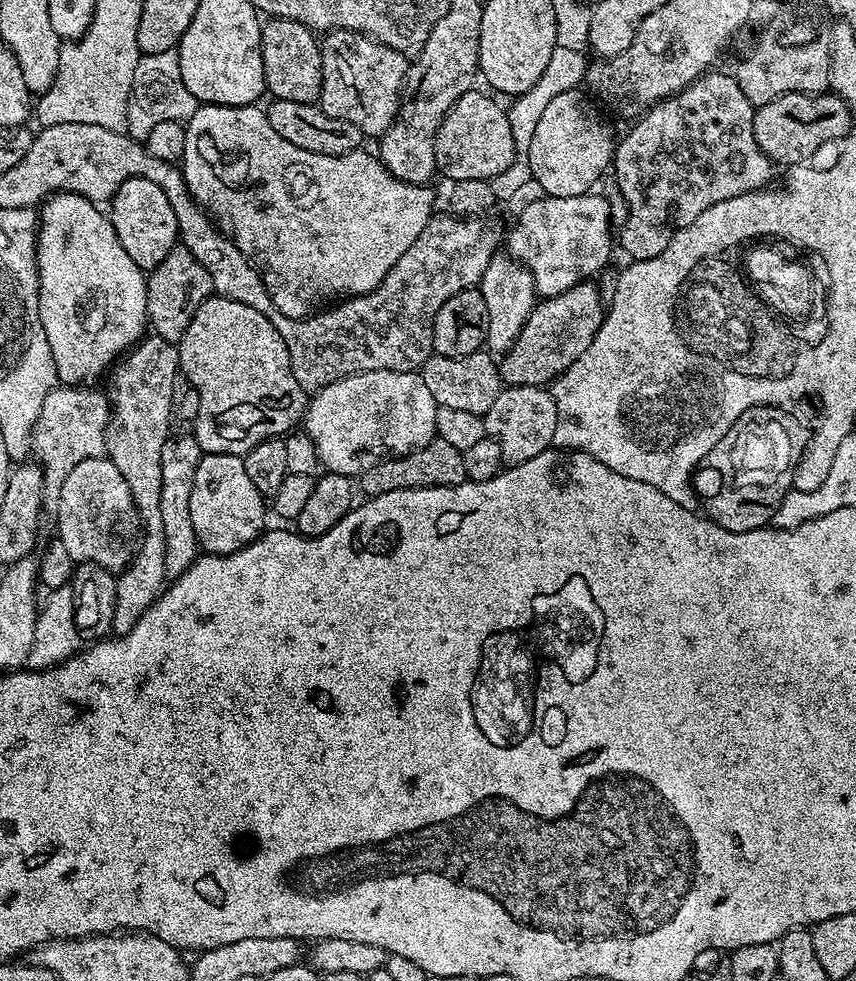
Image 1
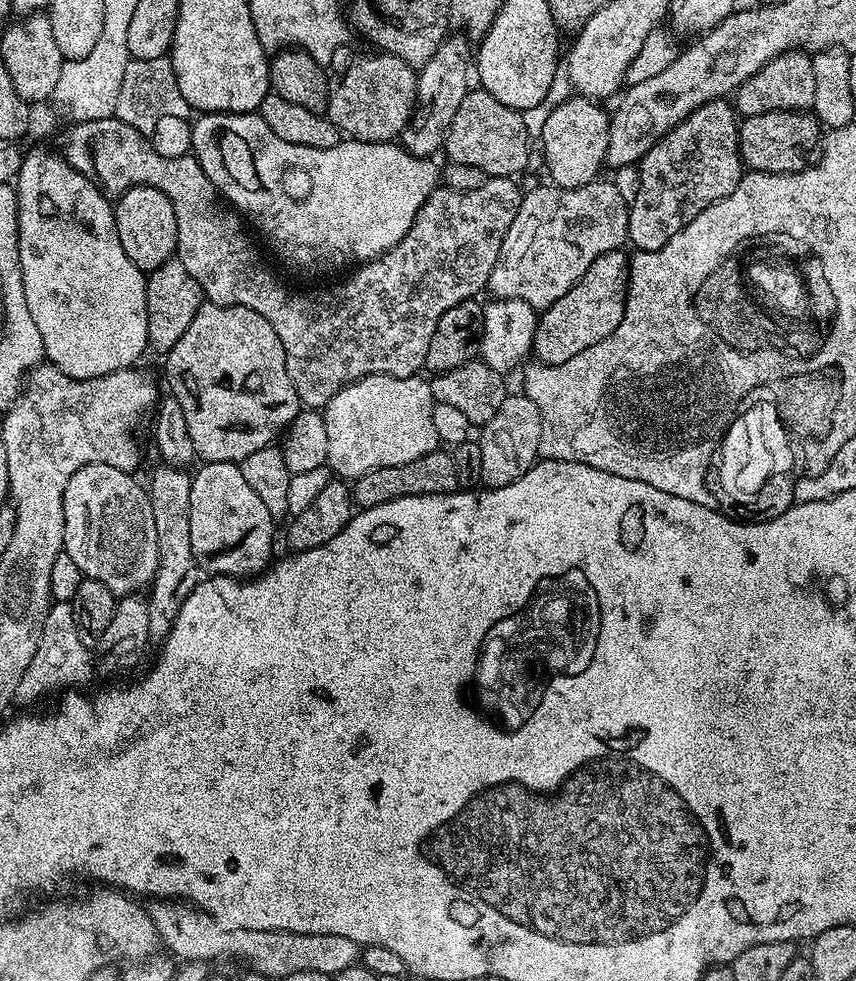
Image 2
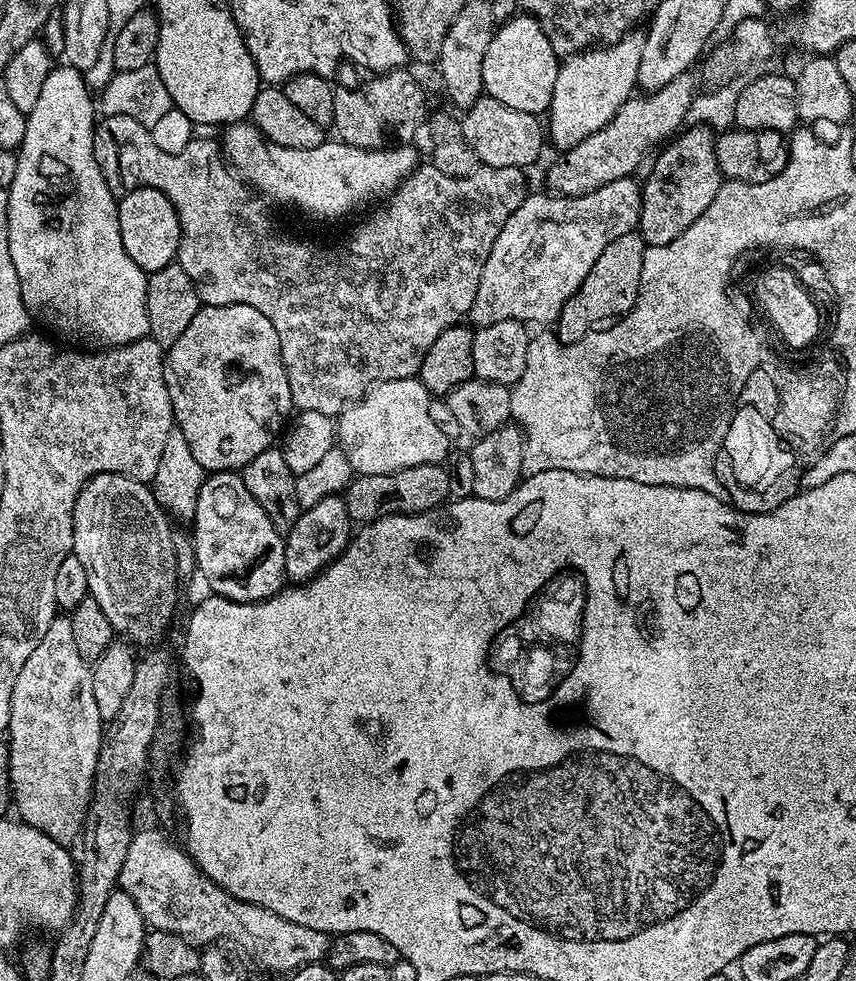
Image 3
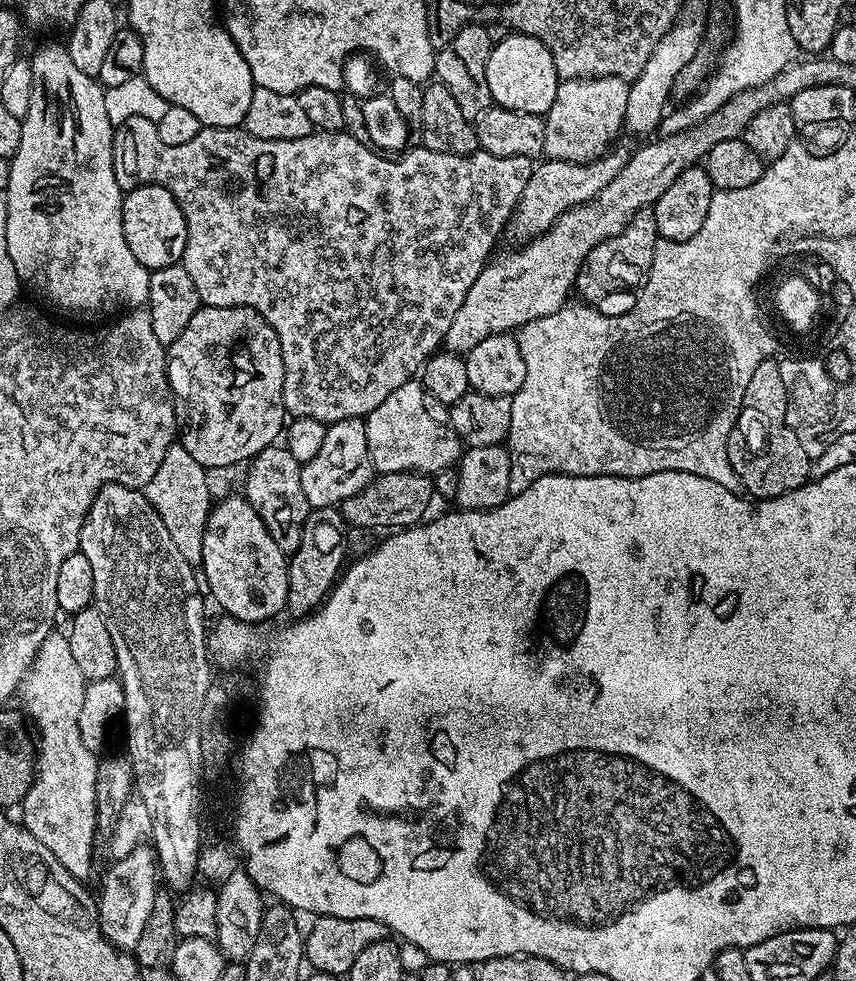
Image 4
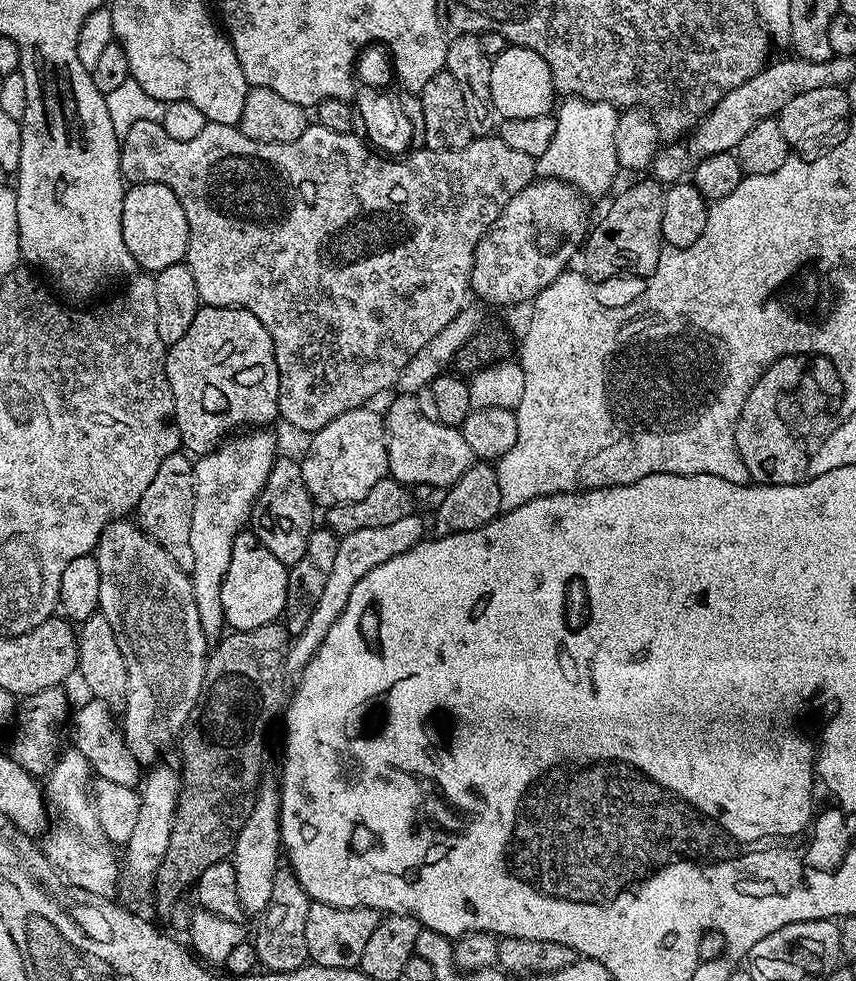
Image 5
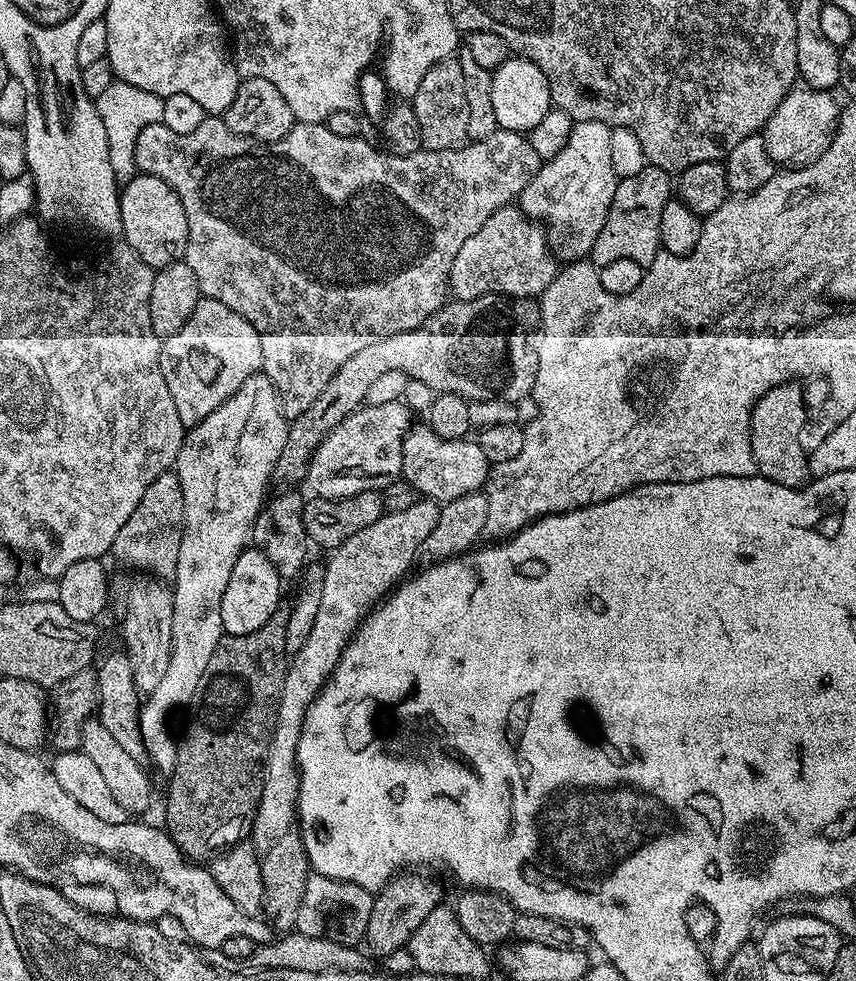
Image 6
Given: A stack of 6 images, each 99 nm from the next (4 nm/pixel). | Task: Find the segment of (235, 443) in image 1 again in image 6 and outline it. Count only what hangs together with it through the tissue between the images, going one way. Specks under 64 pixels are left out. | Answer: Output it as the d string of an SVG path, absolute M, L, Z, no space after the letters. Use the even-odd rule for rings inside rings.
M201 298L182 330L163 337L160 365L170 398L174 398L178 409L178 418L182 418L185 429L189 429L214 414L248 378L263 369L262 342L258 330L254 330L242 314L230 310L230 306L222 306L217 300Z

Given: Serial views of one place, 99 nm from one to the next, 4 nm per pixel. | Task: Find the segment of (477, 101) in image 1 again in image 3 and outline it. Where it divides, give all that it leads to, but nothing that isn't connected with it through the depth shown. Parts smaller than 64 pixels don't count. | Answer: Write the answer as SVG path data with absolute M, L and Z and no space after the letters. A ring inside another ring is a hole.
M483 95L463 113L460 120L462 134L474 150L477 161L483 167L514 166L527 169L540 156L540 151L546 144L546 128L540 116L526 114L522 110L513 110L511 106L502 106L498 98Z

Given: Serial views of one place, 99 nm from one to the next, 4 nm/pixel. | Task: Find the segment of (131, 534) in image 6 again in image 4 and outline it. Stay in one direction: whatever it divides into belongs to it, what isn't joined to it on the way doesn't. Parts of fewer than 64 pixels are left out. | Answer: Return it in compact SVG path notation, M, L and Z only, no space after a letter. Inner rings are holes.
M174 442L167 448L157 473L142 490L147 500L158 510L166 530L174 538L174 544L182 551L182 556L195 568L201 565L202 538L205 536L212 505L208 476L208 470L195 461L179 442Z

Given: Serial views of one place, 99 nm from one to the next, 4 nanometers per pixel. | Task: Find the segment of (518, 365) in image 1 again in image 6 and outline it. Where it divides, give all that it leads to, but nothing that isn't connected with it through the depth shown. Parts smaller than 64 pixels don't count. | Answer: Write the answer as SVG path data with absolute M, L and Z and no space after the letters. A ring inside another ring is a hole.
M645 166L638 174L630 174L630 178L620 180L614 190L614 198L610 202L610 210L606 214L606 222L594 238L594 246L590 253L591 263L597 269L605 270L619 260L629 260L632 264L647 266L662 251L660 246L660 223L662 222L662 206L673 199L674 180L666 170Z

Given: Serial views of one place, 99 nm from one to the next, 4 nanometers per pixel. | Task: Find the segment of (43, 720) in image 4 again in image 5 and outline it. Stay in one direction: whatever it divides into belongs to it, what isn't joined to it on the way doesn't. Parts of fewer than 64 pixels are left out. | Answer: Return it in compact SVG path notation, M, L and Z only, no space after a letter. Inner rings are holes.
M75 746L69 747L69 752L68 749L61 751L58 761L46 777L46 800L55 819L56 816L60 819L57 824L55 821L51 825L47 833L46 855L57 872L64 877L65 884L86 890L90 894L112 898L117 895L118 874L122 870L119 865L116 866L117 849L109 844L96 817L88 776L90 777L90 769L86 758L82 758Z

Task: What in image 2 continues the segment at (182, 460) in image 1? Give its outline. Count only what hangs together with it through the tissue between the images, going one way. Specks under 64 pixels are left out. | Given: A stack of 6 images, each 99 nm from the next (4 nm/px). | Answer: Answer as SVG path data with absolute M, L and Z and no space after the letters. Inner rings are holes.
M157 463L152 472L152 481L147 481L150 506L154 510L154 526L158 529L158 570L152 580L150 591L147 593L148 613L150 614L150 641L156 646L163 645L165 638L170 634L174 622L178 618L178 610L182 610L182 602L190 598L194 586L202 579L202 569L194 558L194 546L190 546L190 486L192 476L183 467L175 464Z

